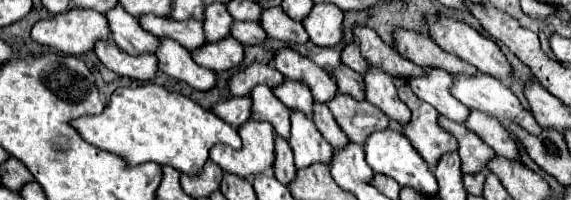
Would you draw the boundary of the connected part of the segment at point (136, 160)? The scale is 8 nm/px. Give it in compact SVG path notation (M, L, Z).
M154 82L134 88L116 88L110 104L100 112L100 116L80 116L72 120L72 126L90 144L112 154L120 154L130 166L158 162L170 164L182 174L198 174L208 160L208 150L218 142L236 150L242 148L238 130L190 98L168 92L164 86Z

